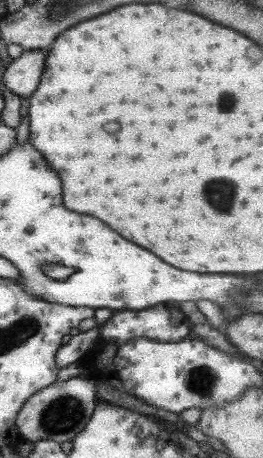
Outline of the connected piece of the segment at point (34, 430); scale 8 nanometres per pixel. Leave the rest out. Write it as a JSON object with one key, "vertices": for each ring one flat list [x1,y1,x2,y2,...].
{"vertices":[[71,378,67,381,57,381,34,394,18,411,17,426,22,439,27,442,39,440,73,441,77,438,98,408,95,401,96,384,92,380]]}

